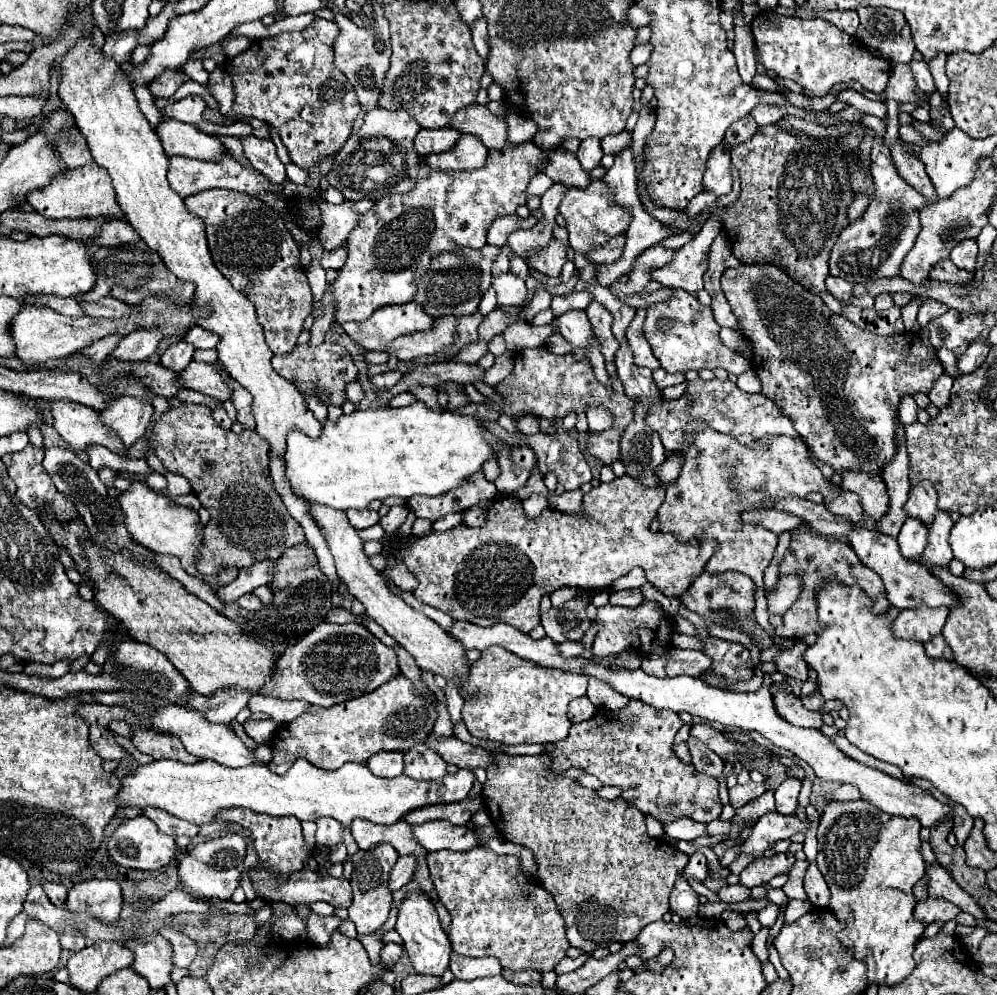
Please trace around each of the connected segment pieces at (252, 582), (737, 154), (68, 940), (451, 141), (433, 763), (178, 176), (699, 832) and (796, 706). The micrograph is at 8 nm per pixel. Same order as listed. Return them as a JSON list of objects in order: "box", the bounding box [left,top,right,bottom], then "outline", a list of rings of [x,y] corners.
[{"box":[219,560,275,602],"outline":[[[275,560],[255,562],[253,566],[239,570],[235,582],[231,582],[231,584],[223,586],[223,590],[219,590],[219,600],[233,602],[233,600],[239,600],[243,594],[253,592],[257,586],[269,584],[273,570],[275,570]]]},{"box":[683,122,855,294],"outline":[[[775,122],[769,126],[757,128],[753,138],[737,144],[731,150],[733,166],[739,170],[741,178],[741,196],[735,204],[719,206],[717,196],[709,190],[703,190],[693,198],[693,202],[683,210],[689,216],[699,216],[705,208],[711,210],[711,214],[721,216],[723,220],[723,232],[727,240],[731,242],[733,256],[739,258],[745,264],[757,264],[757,262],[777,262],[783,266],[783,270],[795,278],[799,284],[803,284],[807,290],[821,294],[827,292],[825,278],[829,276],[829,256],[831,248],[837,242],[847,222],[847,208],[853,202],[855,194],[851,188],[851,172],[847,166],[851,164],[851,158],[847,158],[847,150],[843,146],[825,146],[817,138],[809,136],[803,130],[795,128],[783,128],[783,122]]]},{"box":[61,934,87,952],"outline":[[[61,934],[61,948],[79,952],[85,946],[87,946],[87,940],[83,936],[79,936],[79,934]]]},{"box":[415,128,463,156],"outline":[[[437,128],[437,130],[421,130],[415,138],[415,148],[419,152],[419,156],[429,156],[429,154],[441,154],[447,152],[451,148],[455,148],[455,144],[459,142],[463,134],[455,128]]]},{"box":[403,744,447,780],"outline":[[[427,744],[413,746],[405,752],[405,770],[403,774],[415,780],[439,780],[445,776],[447,762],[431,750]]]},{"box":[169,152,269,198],"outline":[[[229,152],[223,154],[221,162],[203,162],[203,160],[191,160],[191,158],[185,158],[185,156],[175,156],[175,158],[169,158],[169,184],[171,188],[181,196],[181,198],[187,198],[191,194],[197,194],[201,190],[207,190],[207,188],[227,188],[227,190],[237,190],[237,192],[245,192],[249,196],[257,196],[261,192],[269,192],[269,180],[253,170],[251,166],[243,166],[239,164]]]},{"box":[665,818,707,840],"outline":[[[681,818],[679,822],[671,822],[671,826],[665,826],[665,834],[677,840],[695,840],[707,834],[707,826],[699,822],[691,822],[689,818]]]},{"box":[773,684,823,728],"outline":[[[777,684],[777,692],[773,694],[773,704],[777,714],[787,720],[793,726],[801,726],[801,728],[821,728],[823,726],[823,718],[821,712],[811,712],[807,708],[803,708],[801,700],[795,698],[795,694],[791,694],[789,690],[785,690],[781,684]]]}]

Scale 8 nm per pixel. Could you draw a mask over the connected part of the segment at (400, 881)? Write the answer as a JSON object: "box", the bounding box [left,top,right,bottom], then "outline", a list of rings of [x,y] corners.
{"box":[387,856,417,892],"outline":[[[399,856],[397,866],[393,866],[393,870],[391,870],[391,874],[389,874],[389,884],[387,884],[387,888],[389,888],[391,892],[395,892],[395,890],[403,888],[407,882],[411,882],[413,872],[415,872],[415,866],[417,866],[417,862],[415,862],[413,856]]]}

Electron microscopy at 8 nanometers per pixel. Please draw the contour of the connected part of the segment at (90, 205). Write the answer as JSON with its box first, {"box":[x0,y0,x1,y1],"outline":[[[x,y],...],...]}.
{"box":[27,162,123,220],"outline":[[[95,162],[91,166],[65,170],[65,174],[57,176],[47,184],[45,188],[31,190],[27,194],[29,204],[45,218],[59,220],[59,218],[95,218],[95,216],[111,216],[111,218],[123,218],[121,208],[115,200],[115,190],[111,184],[111,178],[107,170],[97,166]]]}

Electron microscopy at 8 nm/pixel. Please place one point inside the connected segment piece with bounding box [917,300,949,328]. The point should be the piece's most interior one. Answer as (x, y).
(929, 310)

